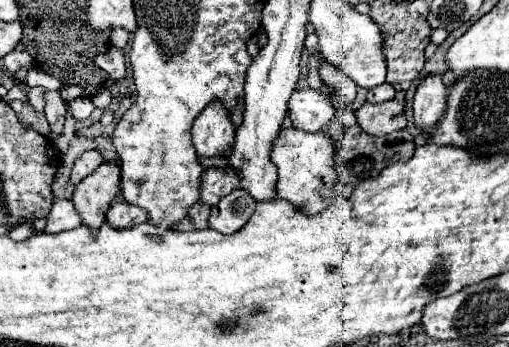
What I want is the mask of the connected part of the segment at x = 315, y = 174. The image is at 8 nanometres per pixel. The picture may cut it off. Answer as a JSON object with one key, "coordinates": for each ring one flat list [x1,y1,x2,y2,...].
{"coordinates":[[283,128,273,142,271,162,277,166,277,198,293,202,307,214,317,214,333,200,333,188,337,184,337,172,333,168,333,152,337,142,327,132,301,132,299,128]]}

